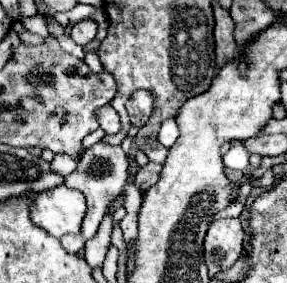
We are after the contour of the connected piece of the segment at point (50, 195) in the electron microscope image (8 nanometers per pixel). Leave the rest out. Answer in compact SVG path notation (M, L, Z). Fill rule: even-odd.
M64 184L38 192L32 198L30 218L54 238L64 234L78 234L86 214L86 200L82 192L66 188Z

